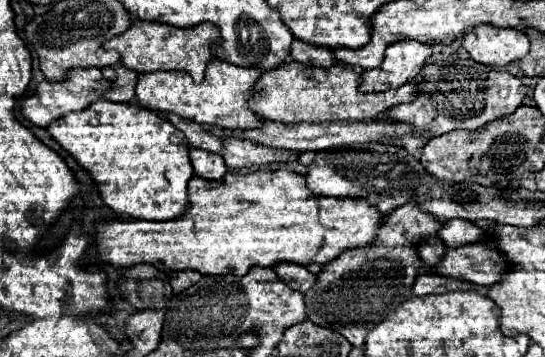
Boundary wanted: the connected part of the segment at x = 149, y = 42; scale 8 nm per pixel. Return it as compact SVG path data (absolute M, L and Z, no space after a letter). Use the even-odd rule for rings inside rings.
M133 20L127 32L117 34L115 38L103 44L105 50L117 50L121 56L123 66L143 74L155 70L185 70L191 74L195 82L203 80L203 72L207 62L213 58L209 46L211 42L219 40L219 32L211 24L199 24L191 28L175 28L161 22L147 22L147 20Z

